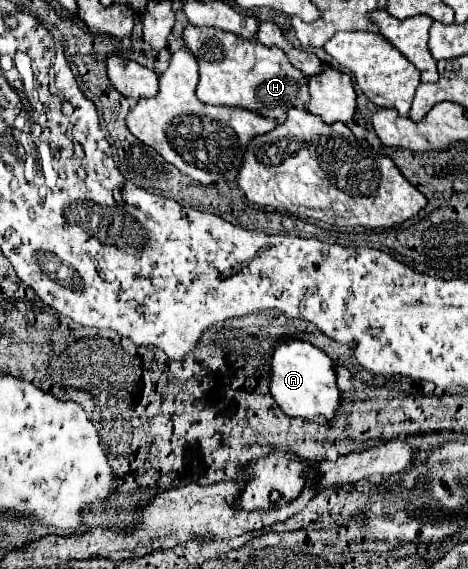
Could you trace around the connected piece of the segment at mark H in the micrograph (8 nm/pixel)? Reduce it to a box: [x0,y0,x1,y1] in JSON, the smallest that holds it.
[184,26,310,126]

